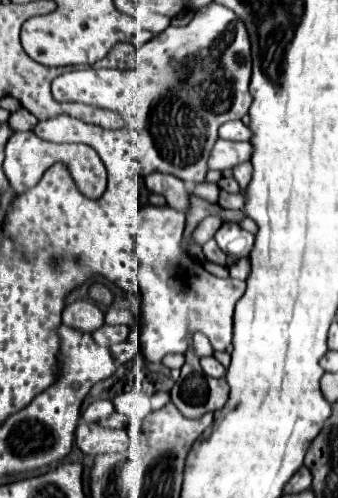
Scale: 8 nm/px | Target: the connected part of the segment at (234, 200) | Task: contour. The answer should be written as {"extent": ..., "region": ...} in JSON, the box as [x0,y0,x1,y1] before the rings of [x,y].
{"extent":[220,193,244,209],"region":[[[220,193],[220,205],[226,207],[226,209],[242,209],[244,205],[244,195],[238,193],[238,195],[230,195],[230,193]]]}

